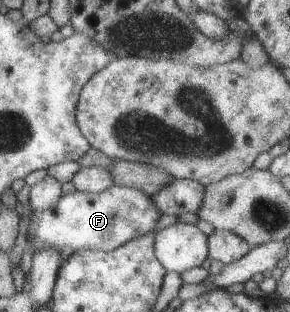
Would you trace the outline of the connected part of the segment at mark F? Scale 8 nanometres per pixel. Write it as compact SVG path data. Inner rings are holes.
M113 186L101 193L73 191L61 195L51 209L32 210L26 231L26 243L33 251L69 247L71 251L95 249L111 251L136 237L154 233L161 216L151 197L135 187Z

